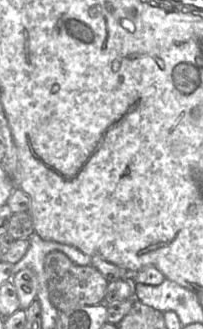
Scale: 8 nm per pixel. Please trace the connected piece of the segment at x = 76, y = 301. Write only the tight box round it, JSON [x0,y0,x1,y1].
[44,251,109,312]

